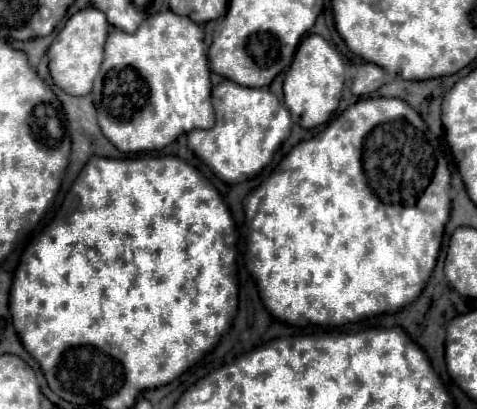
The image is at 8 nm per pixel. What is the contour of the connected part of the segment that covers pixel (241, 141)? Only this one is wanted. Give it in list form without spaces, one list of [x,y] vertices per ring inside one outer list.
[[[228,79],[212,89],[212,105],[216,111],[216,125],[212,129],[190,131],[188,147],[214,171],[218,179],[230,185],[258,175],[290,133],[292,121],[286,105],[266,87],[250,89]]]

